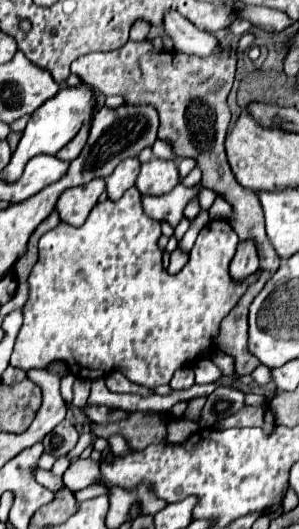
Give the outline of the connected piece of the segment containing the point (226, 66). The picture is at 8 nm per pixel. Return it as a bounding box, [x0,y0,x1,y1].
[71,41,279,377]

